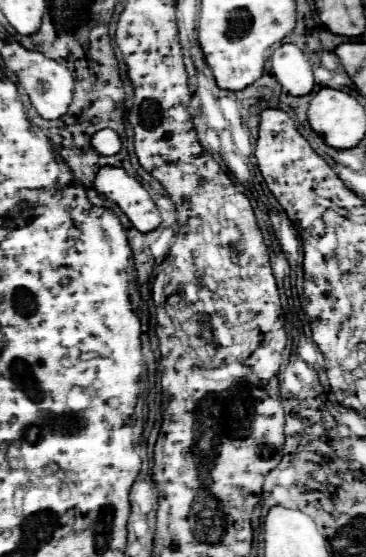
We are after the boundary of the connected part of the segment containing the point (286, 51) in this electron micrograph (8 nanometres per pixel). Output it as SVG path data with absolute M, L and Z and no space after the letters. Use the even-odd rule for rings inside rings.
M294 44L278 46L270 62L276 80L290 96L306 96L312 92L314 88L312 64L298 46Z

